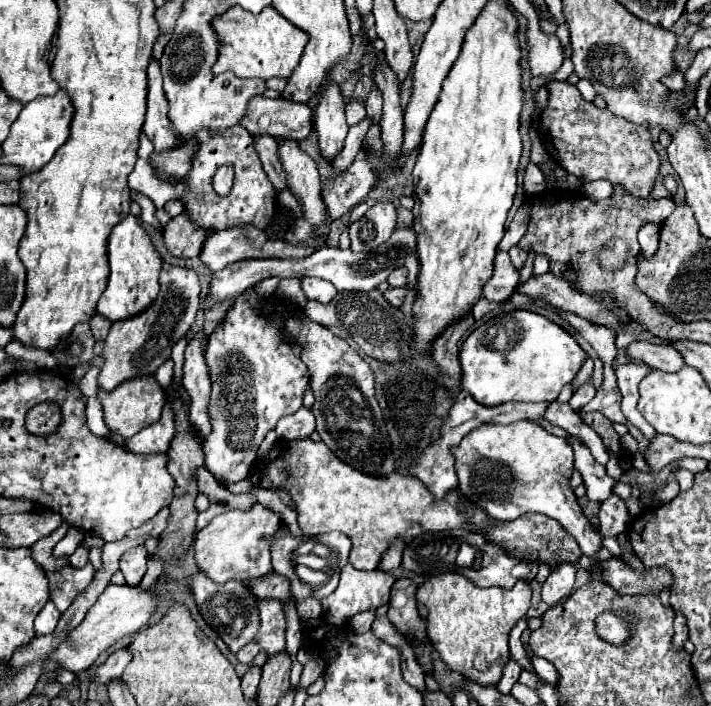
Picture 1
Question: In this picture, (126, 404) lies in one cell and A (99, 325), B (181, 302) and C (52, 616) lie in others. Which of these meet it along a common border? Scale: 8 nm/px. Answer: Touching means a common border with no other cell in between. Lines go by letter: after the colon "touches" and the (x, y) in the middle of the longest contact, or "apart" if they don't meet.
A: apart
B: touches (125, 381)
C: apart

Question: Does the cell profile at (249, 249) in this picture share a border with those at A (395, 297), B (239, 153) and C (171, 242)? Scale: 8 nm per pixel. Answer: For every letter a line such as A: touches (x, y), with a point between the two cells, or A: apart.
A: apart
B: touches (239, 225)
C: touches (203, 243)

